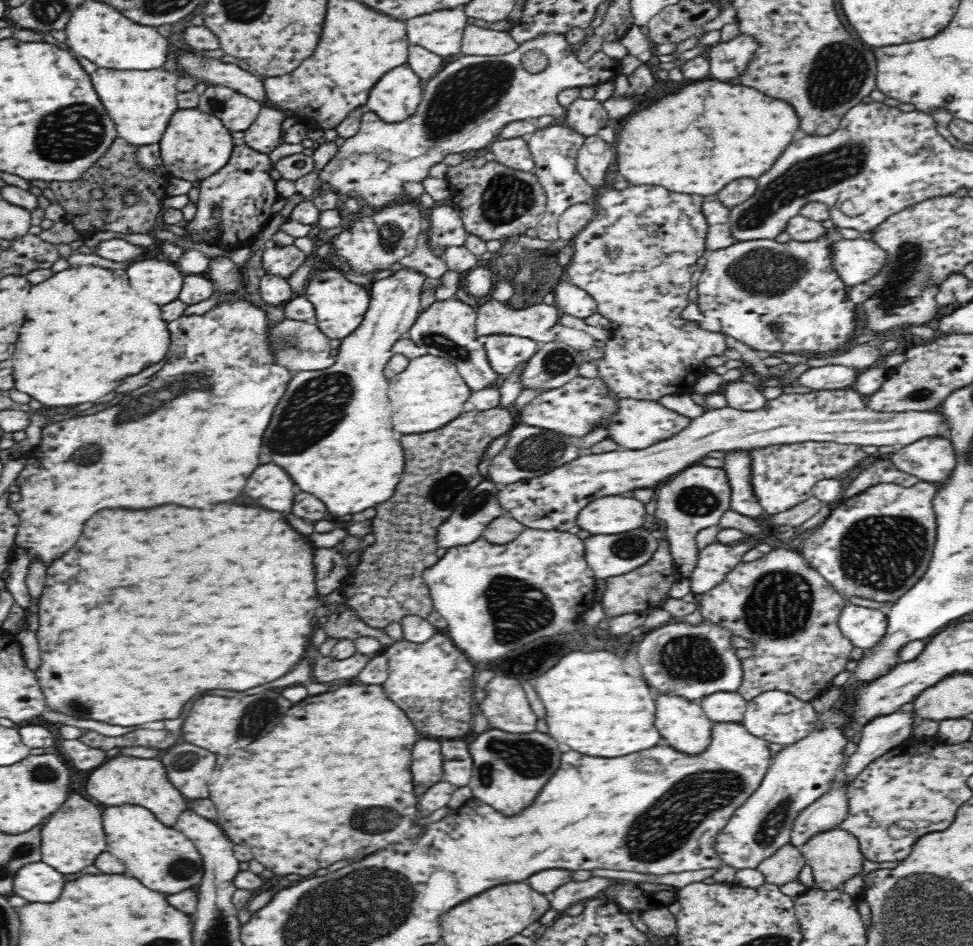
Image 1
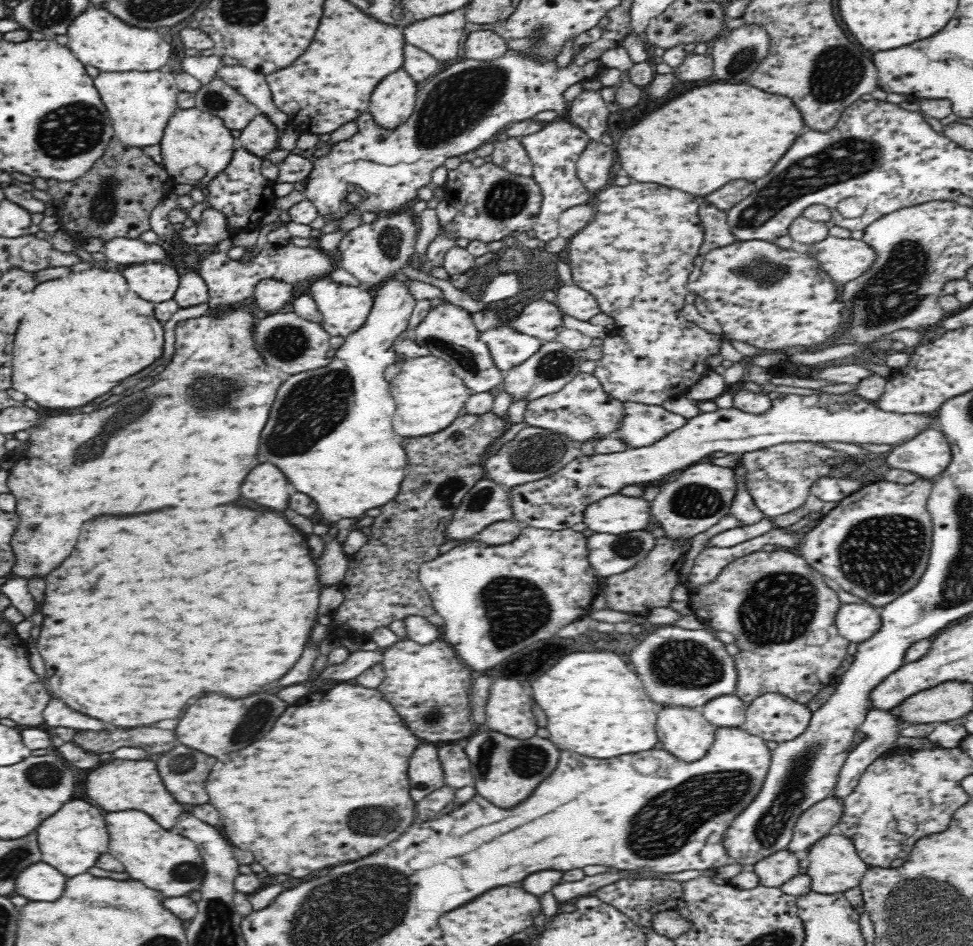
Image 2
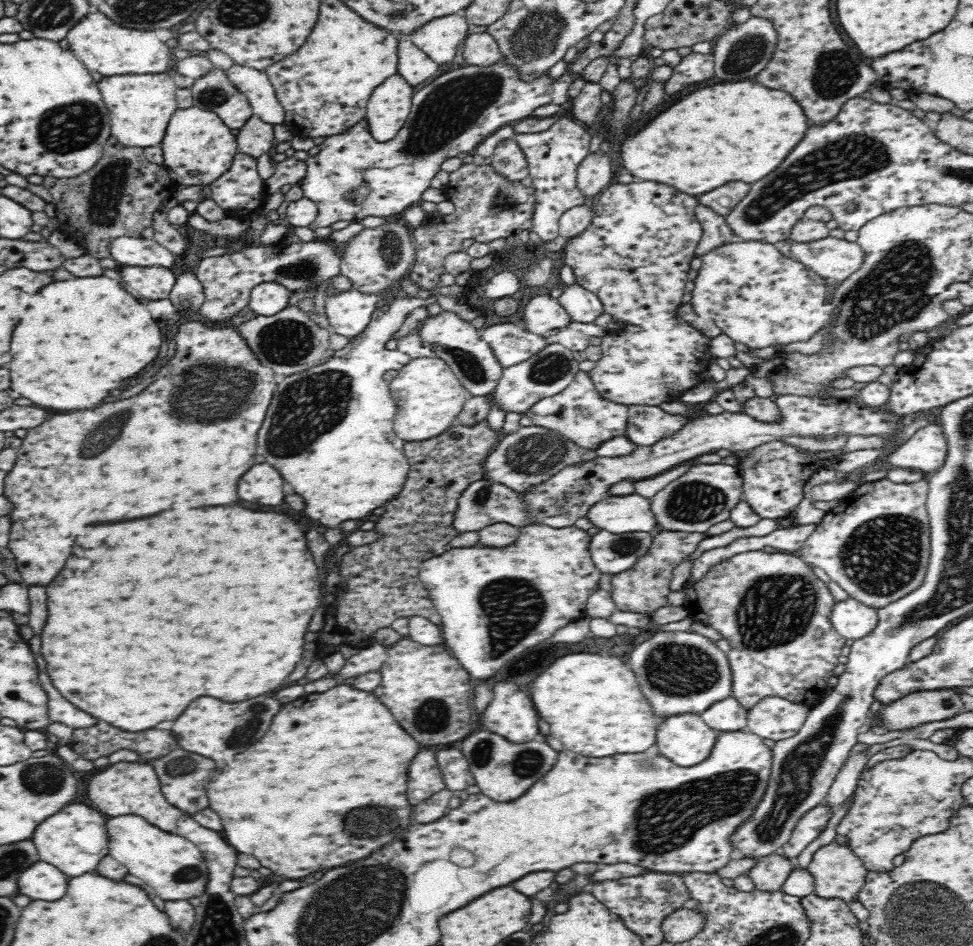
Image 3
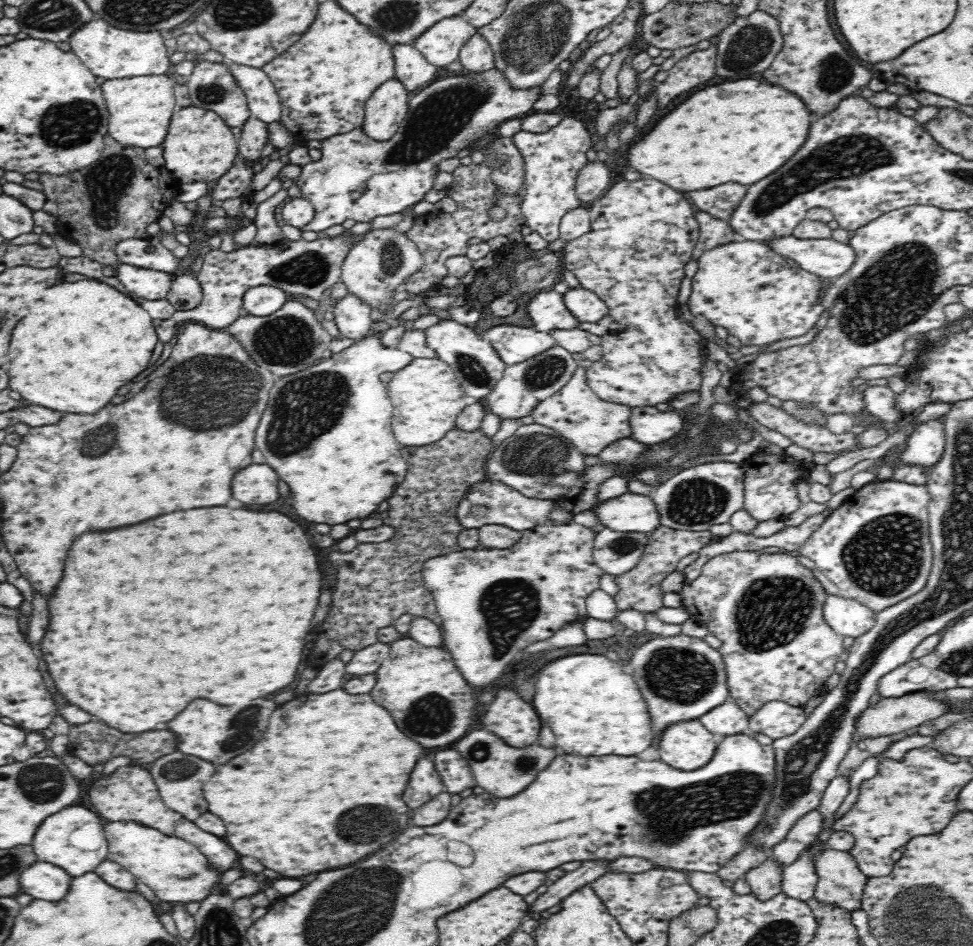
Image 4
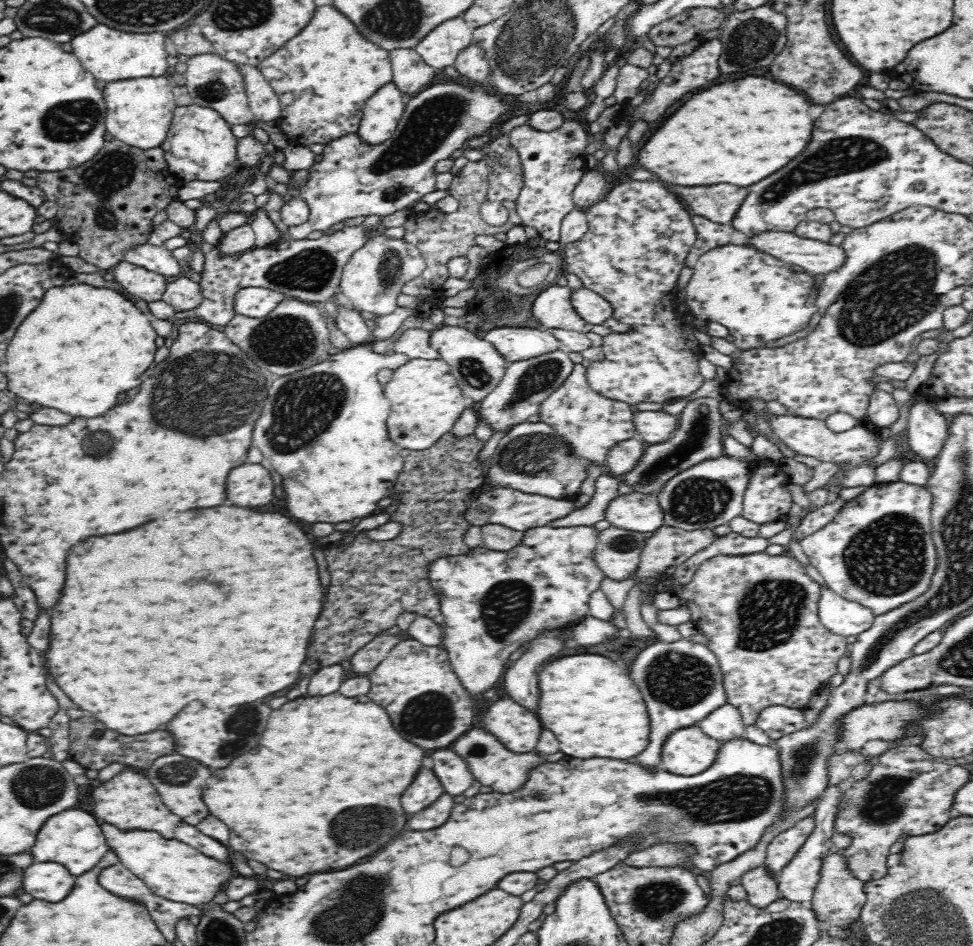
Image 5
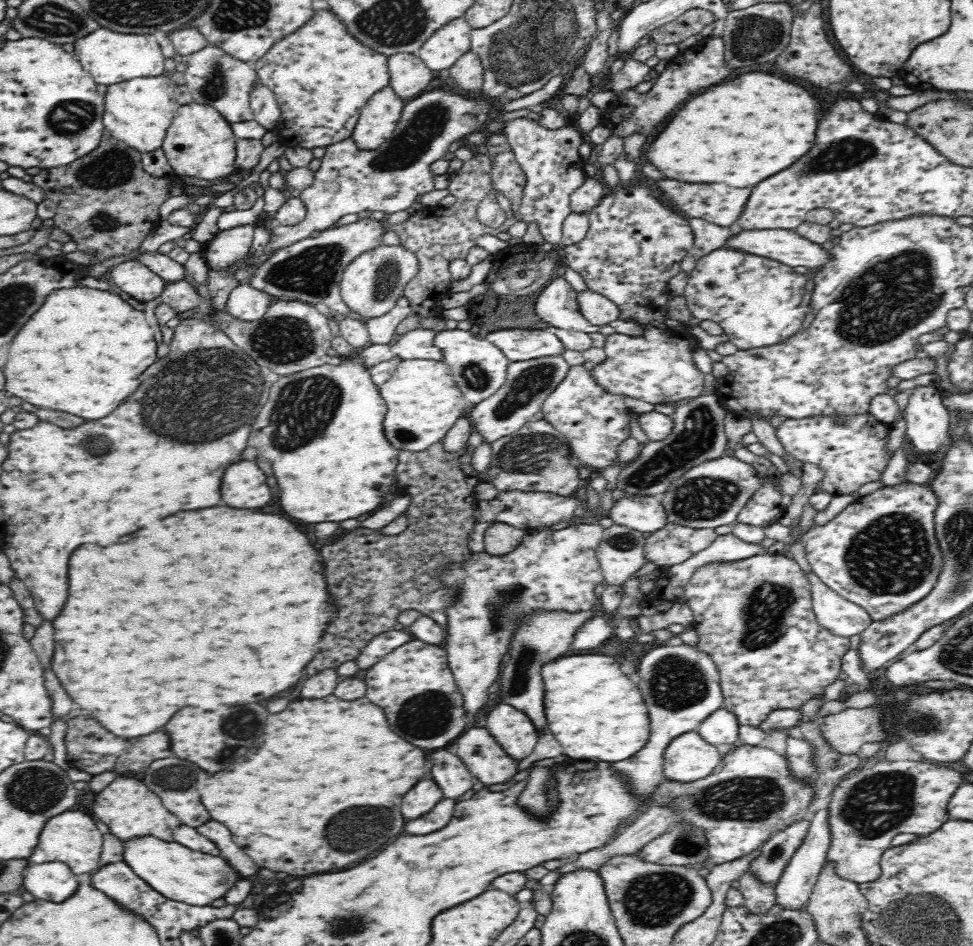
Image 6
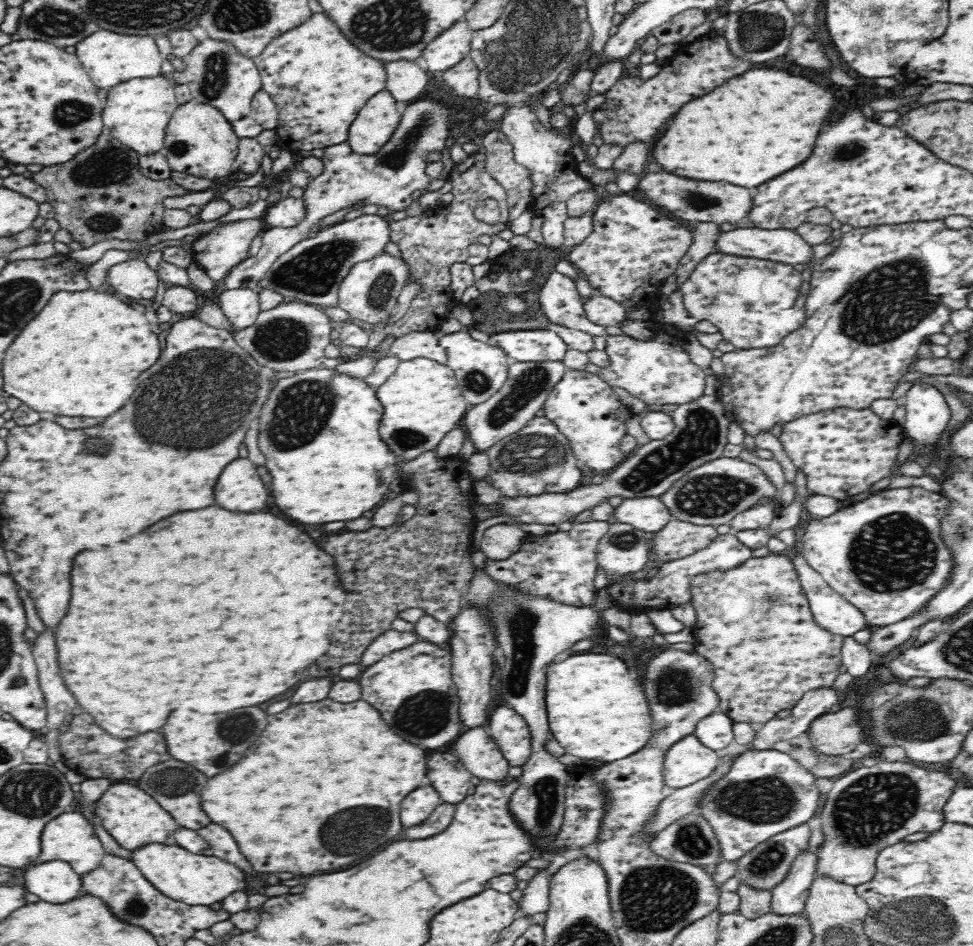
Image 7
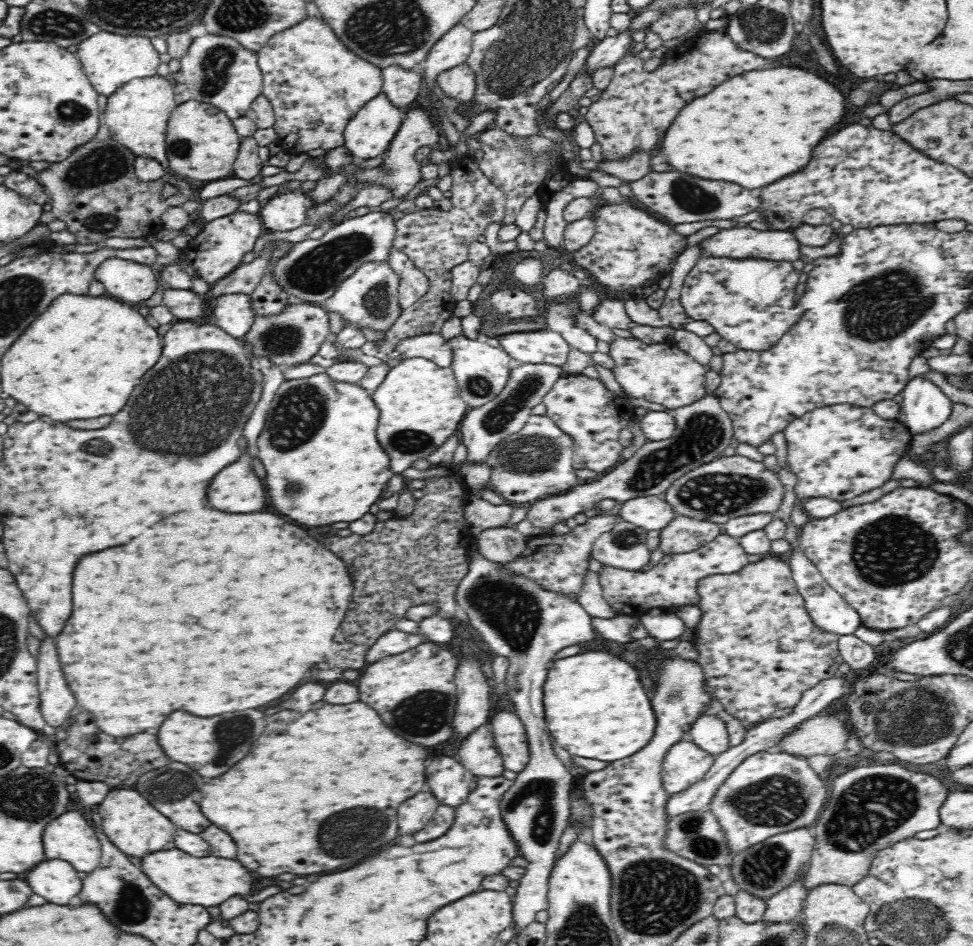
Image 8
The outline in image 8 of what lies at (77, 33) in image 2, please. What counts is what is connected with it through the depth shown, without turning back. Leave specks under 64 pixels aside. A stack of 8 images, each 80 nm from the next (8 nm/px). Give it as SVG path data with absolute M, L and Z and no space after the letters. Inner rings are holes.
M105 30L98 31L77 45L76 56L80 58L84 72L96 88L96 92L108 97L114 90L134 78L146 78L156 75L160 66L160 53L154 49L147 37L125 36Z

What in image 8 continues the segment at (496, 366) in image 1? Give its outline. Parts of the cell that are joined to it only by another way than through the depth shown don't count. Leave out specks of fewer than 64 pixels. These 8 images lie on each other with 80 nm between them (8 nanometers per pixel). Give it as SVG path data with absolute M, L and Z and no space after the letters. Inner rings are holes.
M552 330L514 332L502 334L497 339L516 363L556 364L563 367L572 349L560 333Z

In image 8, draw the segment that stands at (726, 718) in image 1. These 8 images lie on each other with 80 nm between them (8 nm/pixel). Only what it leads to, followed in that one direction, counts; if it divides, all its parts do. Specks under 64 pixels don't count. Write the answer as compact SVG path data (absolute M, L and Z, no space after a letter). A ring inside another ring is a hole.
M712 712L694 722L690 736L692 736L694 745L700 746L702 750L706 750L706 753L714 756L731 748L730 734L726 723Z

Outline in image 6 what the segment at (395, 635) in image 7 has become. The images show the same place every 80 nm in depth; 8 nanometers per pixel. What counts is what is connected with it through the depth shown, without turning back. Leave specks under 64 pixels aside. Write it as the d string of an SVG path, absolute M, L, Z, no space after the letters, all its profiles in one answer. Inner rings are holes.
M392 628L388 632L377 634L372 638L372 640L360 650L354 661L360 670L372 668L389 652L402 646L405 642L410 642L410 640L412 640L410 634Z

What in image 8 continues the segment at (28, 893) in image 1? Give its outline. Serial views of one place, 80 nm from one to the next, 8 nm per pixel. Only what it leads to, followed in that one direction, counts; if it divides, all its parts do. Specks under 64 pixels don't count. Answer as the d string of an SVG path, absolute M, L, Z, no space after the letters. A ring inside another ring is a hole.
M46 860L27 871L26 880L34 894L54 904L68 904L82 888L82 880L70 863Z

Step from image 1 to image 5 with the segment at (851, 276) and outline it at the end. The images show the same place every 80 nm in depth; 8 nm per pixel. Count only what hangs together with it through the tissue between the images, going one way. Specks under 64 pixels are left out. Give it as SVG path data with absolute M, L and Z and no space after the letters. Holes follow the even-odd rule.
M766 232L749 238L746 244L790 266L799 266L806 273L820 278L838 272L847 260L846 251L842 246L810 238L799 238L793 232Z

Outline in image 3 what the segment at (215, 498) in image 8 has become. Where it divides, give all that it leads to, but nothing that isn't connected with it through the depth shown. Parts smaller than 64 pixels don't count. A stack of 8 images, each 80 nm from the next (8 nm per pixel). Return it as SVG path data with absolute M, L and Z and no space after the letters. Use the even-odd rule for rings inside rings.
M256 464L238 482L238 496L264 506L280 506L284 502L284 480L270 464Z

